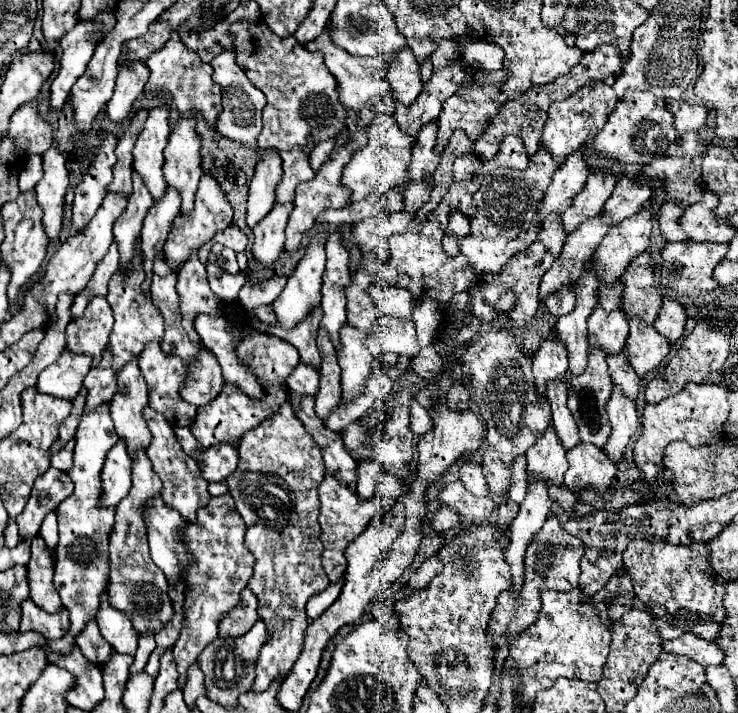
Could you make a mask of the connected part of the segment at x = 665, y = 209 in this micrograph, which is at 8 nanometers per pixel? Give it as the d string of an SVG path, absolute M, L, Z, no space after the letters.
M669 200L667 204L661 206L659 210L659 226L661 226L661 234L667 242L681 242L681 240L687 240L685 232L681 232L679 228L679 218L681 218L681 212L685 212L687 204L677 204L673 200Z

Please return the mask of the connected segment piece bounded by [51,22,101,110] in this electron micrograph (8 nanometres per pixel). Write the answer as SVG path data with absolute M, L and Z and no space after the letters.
M77 24L71 32L67 32L59 44L63 48L63 56L59 60L61 70L55 82L51 84L51 108L61 110L65 104L71 86L79 80L81 72L85 72L87 62L91 60L95 46L99 42L101 28L97 24Z

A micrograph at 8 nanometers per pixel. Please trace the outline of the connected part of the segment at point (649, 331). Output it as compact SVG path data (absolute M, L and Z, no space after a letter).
M629 320L629 328L631 334L625 346L629 352L629 364L641 378L645 378L667 358L671 344L651 324L643 324L643 320Z

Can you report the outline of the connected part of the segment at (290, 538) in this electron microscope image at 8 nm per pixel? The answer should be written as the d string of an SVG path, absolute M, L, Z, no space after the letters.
M281 404L277 414L265 424L259 424L259 428L253 428L245 432L245 436L239 442L239 466L237 470L227 478L229 494L233 496L237 504L237 512L247 524L247 534L245 534L245 544L251 550L251 554L257 558L255 564L255 574L249 582L249 588L255 592L259 598L259 618L265 620L271 640L261 648L259 660L257 660L257 676L253 682L253 692L265 692L269 684L285 680L287 672L293 668L299 652L301 652L301 642L305 636L307 628L307 618L305 618L305 604L307 600L325 590L329 586L329 578L321 566L321 528L319 528L319 496L317 496L317 486L323 480L325 474L325 464L321 450L317 444L313 444L313 438L305 432L303 424L295 418L291 404Z

